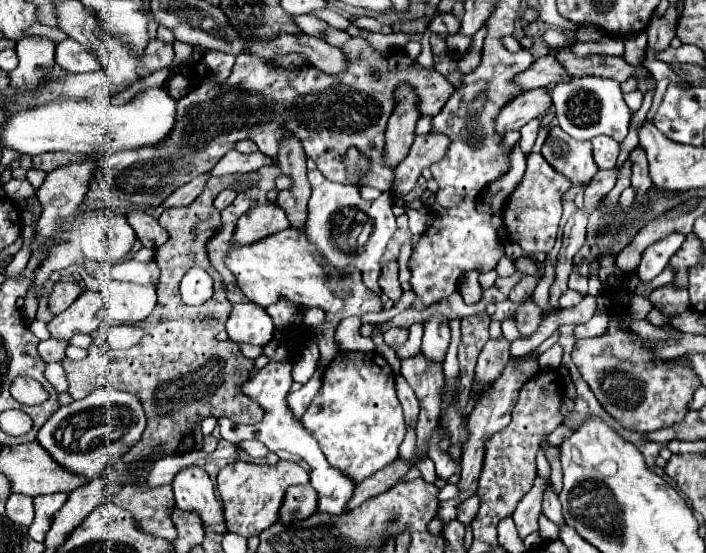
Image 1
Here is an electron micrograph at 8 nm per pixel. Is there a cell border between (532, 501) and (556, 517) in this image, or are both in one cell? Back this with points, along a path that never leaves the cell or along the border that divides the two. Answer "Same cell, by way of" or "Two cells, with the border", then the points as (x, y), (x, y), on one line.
Two cells, with the border (543, 514), (542, 502), (544, 502), (545, 493), (551, 487)

